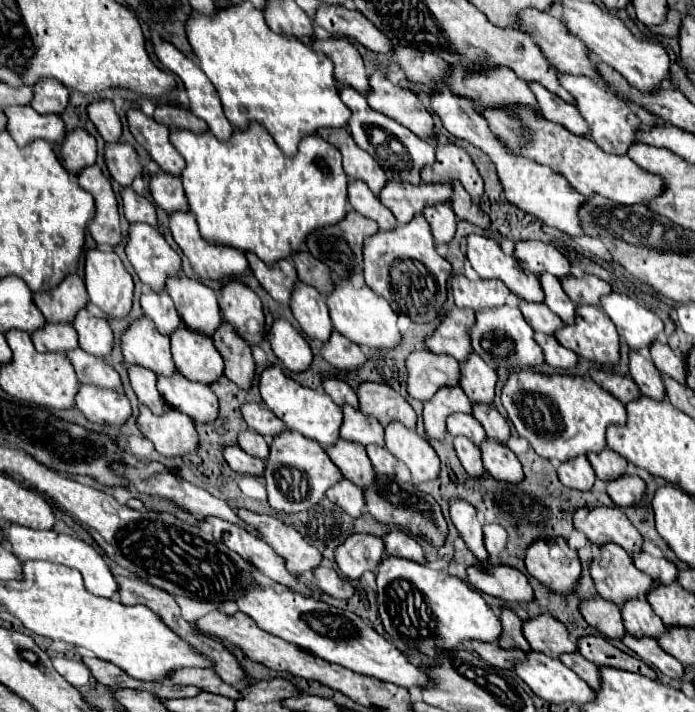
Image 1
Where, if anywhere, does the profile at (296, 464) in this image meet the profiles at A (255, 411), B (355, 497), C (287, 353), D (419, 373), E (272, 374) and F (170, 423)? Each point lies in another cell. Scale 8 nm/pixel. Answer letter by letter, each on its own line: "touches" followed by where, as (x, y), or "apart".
A: touches (277, 435)
B: touches (331, 486)
C: apart
D: apart
E: touches (307, 437)
F: apart

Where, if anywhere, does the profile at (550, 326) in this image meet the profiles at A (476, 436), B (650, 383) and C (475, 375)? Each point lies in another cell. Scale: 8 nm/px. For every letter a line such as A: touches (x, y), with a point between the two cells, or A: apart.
A: apart
B: apart
C: apart

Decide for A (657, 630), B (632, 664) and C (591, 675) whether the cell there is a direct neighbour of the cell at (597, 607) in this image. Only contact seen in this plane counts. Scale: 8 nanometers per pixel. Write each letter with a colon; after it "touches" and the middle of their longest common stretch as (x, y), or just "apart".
A: touches (622, 619)
B: touches (603, 635)
C: apart

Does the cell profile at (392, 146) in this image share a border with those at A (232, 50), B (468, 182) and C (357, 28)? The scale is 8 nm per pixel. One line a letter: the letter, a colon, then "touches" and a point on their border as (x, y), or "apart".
A: touches (344, 104)
B: touches (428, 165)
C: apart

